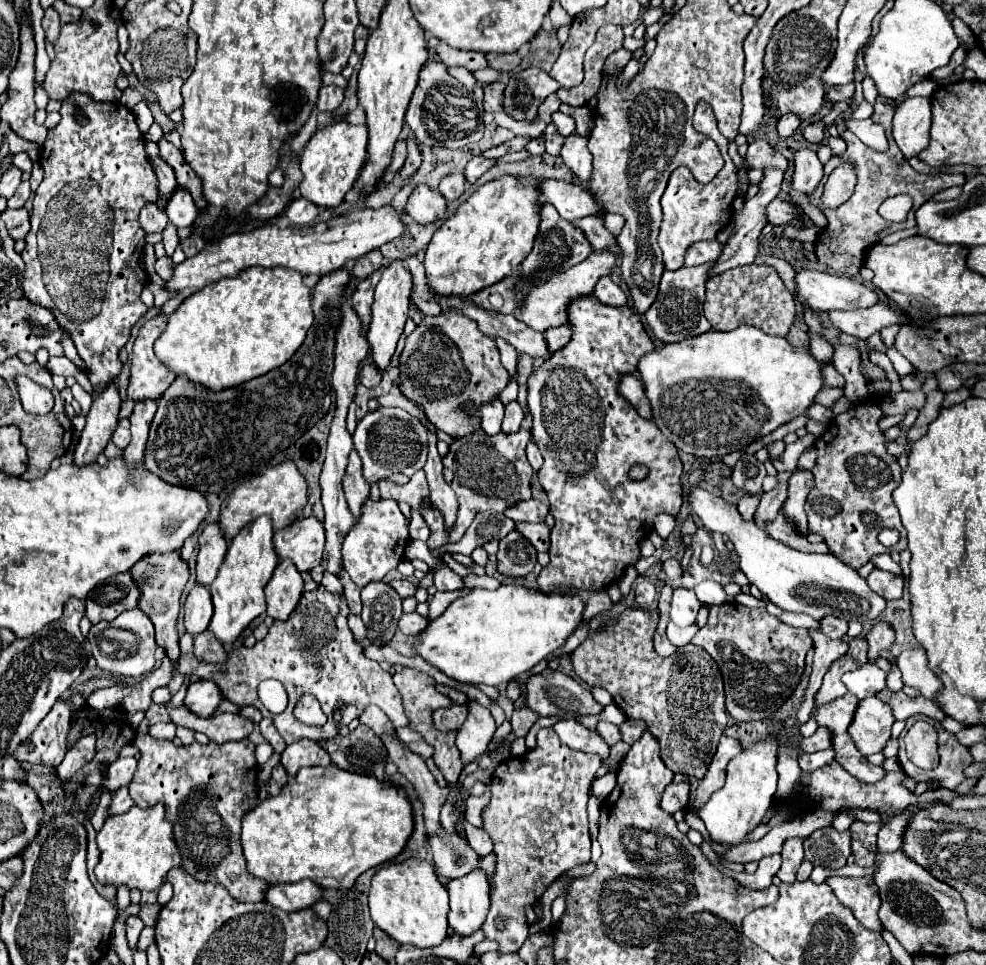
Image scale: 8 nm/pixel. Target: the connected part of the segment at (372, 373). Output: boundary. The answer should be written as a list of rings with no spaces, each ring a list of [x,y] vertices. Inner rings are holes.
[[[368,363],[360,369],[360,383],[364,387],[376,387],[380,383],[380,377],[382,377],[382,371],[376,373],[376,369],[372,369],[372,365]]]

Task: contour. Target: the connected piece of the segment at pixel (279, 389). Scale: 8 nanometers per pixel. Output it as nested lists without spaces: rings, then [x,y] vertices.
[[[338,269],[336,273],[324,275],[318,281],[318,285],[312,289],[312,309],[316,317],[312,323],[312,329],[308,331],[306,341],[292,355],[292,359],[272,369],[272,373],[266,373],[262,377],[250,379],[246,383],[240,383],[222,391],[210,391],[190,381],[186,375],[176,377],[174,383],[156,401],[158,411],[150,425],[144,467],[156,473],[166,483],[190,487],[200,493],[220,493],[226,487],[242,485],[244,481],[248,481],[248,477],[262,473],[274,455],[288,449],[288,445],[298,441],[312,425],[316,425],[316,421],[320,421],[330,409],[334,335],[340,325],[340,301],[342,301],[342,293],[344,293],[344,285],[348,283],[348,277],[350,277],[348,271]]]

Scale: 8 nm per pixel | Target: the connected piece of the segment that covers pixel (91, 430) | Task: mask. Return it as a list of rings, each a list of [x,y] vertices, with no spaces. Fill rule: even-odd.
[[[110,381],[102,393],[94,395],[92,407],[86,415],[86,427],[78,439],[74,451],[74,463],[92,463],[100,451],[104,451],[106,443],[110,441],[116,425],[118,425],[118,409],[120,409],[120,395],[116,381]]]

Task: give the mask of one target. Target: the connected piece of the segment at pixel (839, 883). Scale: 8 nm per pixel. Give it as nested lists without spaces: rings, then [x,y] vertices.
[[[830,877],[828,885],[834,889],[836,897],[852,909],[854,917],[870,931],[882,933],[882,925],[878,919],[880,897],[876,893],[876,883],[872,877]]]

